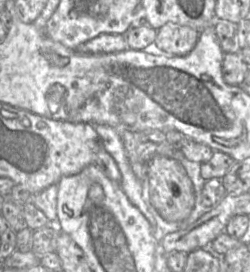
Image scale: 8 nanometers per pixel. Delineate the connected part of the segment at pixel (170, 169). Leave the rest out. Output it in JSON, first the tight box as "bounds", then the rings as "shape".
{"bounds":[148,156,195,221],"shape":[[[154,156],[148,179],[151,203],[165,221],[182,221],[190,215],[195,205],[194,187],[179,161]]]}

